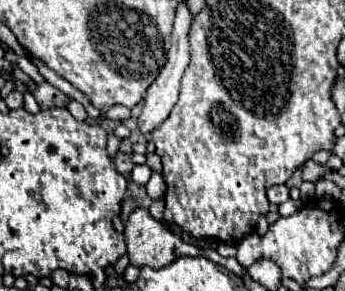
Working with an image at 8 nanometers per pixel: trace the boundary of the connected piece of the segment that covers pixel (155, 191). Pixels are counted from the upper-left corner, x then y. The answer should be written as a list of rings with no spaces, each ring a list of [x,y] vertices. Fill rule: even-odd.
[[[153,174],[145,188],[147,194],[153,198],[153,200],[159,200],[159,198],[163,198],[167,186],[165,186],[165,180],[163,180],[161,174]]]

